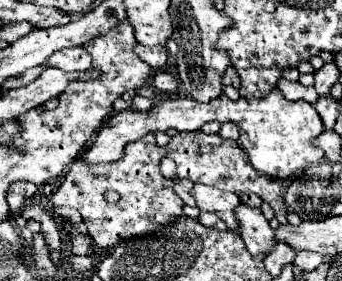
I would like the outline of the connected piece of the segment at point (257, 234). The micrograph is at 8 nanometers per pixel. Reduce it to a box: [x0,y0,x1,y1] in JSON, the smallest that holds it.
[237,204,273,256]

